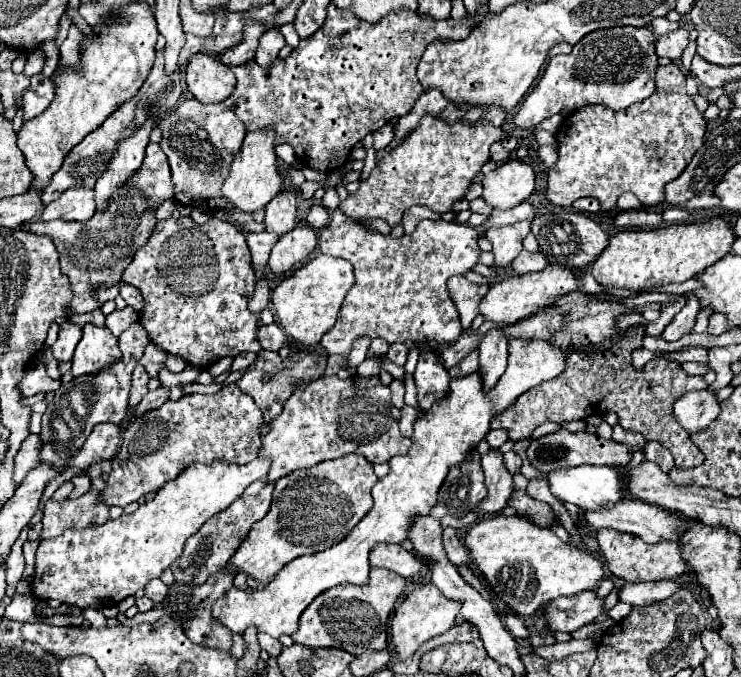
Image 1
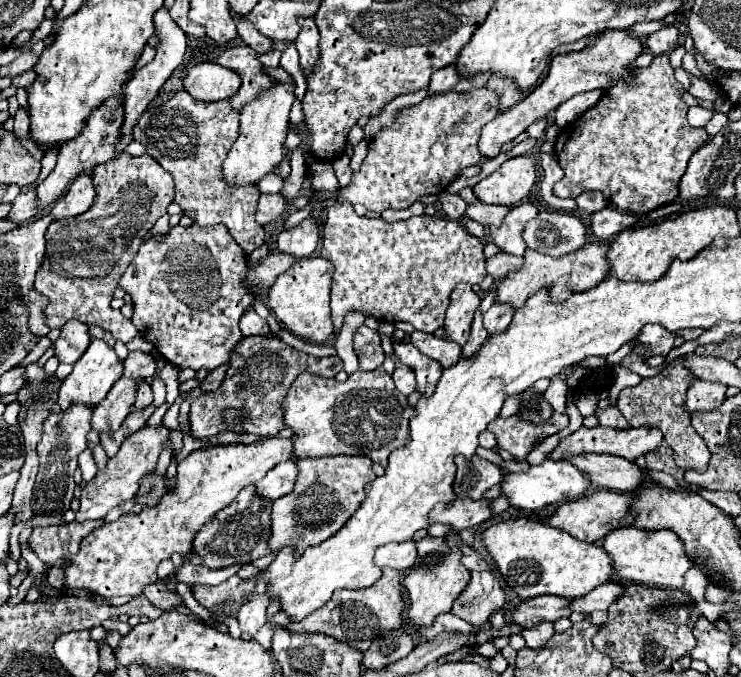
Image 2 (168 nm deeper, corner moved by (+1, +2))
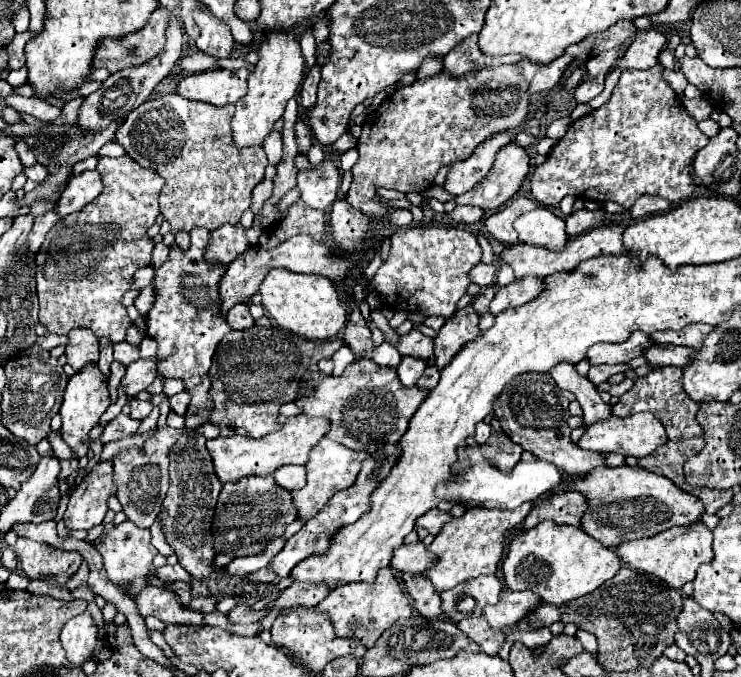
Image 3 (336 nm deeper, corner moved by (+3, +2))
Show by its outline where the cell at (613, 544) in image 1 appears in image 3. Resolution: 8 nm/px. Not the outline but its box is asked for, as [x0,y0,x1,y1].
[616,522,712,588]

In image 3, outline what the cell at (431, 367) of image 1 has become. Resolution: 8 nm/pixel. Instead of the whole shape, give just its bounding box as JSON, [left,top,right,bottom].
[372,310,394,344]

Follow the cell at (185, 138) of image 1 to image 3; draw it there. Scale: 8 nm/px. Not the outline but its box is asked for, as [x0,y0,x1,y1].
[116,94,268,232]

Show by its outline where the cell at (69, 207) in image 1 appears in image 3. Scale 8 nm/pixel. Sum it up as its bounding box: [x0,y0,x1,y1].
[56,170,102,216]

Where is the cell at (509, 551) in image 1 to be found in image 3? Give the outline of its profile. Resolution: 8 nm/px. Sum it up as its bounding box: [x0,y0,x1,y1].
[502,520,620,604]

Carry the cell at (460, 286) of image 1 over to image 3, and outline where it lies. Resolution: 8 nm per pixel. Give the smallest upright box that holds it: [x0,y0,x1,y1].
[434,304,480,370]

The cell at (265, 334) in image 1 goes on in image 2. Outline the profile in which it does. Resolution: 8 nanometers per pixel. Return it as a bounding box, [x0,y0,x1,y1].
[240,308,270,336]

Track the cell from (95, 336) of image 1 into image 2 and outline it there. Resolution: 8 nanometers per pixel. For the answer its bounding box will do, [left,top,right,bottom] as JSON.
[58,338,122,410]

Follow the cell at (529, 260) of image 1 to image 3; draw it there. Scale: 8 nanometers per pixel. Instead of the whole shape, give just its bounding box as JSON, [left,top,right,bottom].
[470,262,498,288]

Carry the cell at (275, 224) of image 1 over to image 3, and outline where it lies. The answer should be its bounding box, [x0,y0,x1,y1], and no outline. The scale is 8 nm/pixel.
[250,180,272,214]

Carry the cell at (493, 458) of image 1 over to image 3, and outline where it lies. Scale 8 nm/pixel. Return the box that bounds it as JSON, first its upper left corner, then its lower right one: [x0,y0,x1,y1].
[418,508,452,534]

